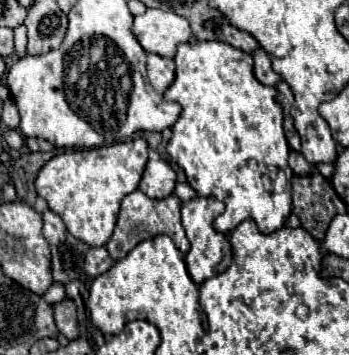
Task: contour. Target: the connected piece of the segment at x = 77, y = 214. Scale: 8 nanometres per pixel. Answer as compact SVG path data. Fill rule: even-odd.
M142 137L108 147L68 151L52 157L36 177L36 191L58 213L68 231L90 247L104 247L114 231L120 201L138 189L148 161L148 145Z

